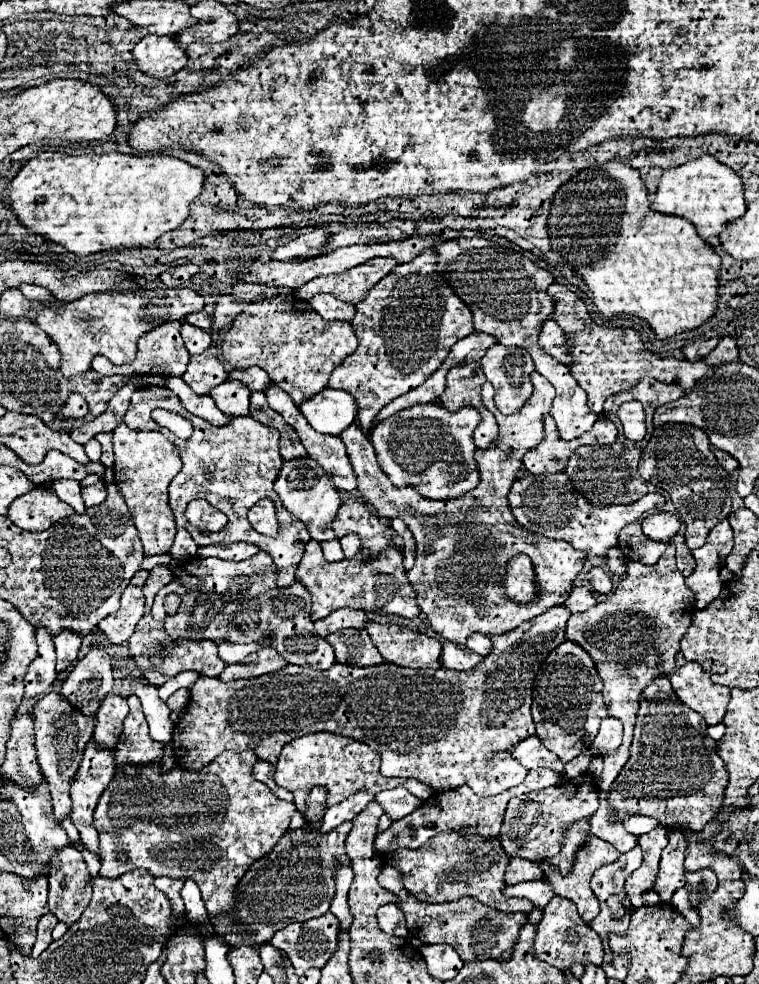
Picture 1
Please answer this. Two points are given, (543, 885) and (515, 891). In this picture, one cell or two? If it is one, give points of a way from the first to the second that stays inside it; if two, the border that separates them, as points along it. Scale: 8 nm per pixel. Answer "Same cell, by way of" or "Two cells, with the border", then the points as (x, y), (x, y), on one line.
Same cell, by way of (529, 890)

